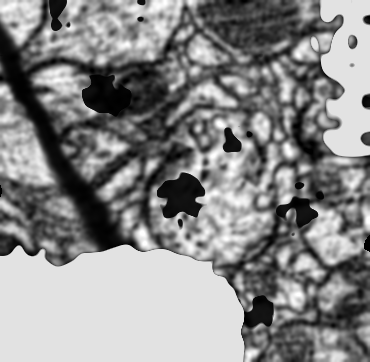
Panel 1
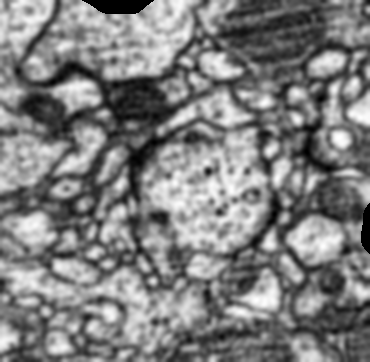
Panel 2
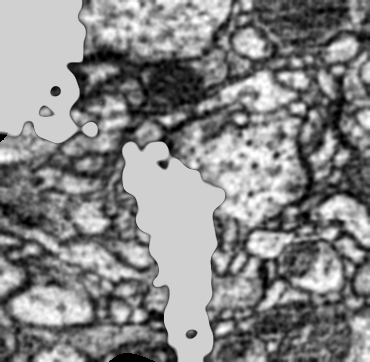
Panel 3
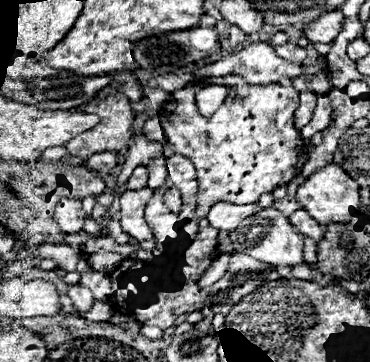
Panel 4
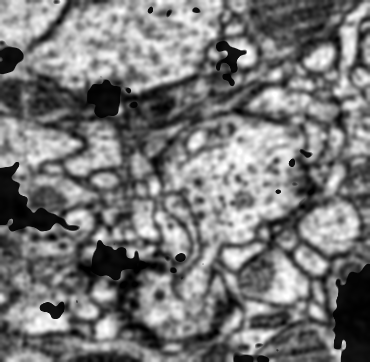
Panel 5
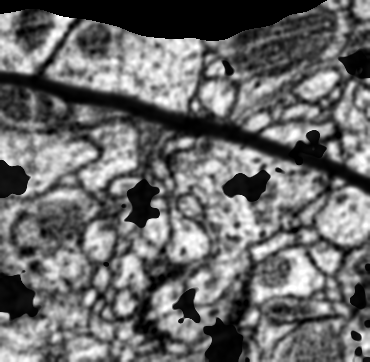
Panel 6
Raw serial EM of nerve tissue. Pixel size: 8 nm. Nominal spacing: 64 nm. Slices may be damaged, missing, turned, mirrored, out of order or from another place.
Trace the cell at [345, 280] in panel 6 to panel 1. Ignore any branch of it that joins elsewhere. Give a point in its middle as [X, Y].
[354, 294]

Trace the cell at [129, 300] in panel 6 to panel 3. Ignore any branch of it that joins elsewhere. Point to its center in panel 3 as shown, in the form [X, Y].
[133, 294]

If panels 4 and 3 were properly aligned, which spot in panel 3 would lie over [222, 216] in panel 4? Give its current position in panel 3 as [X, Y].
[265, 244]

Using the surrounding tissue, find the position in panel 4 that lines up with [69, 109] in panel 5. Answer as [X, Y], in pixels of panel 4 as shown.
[82, 92]

